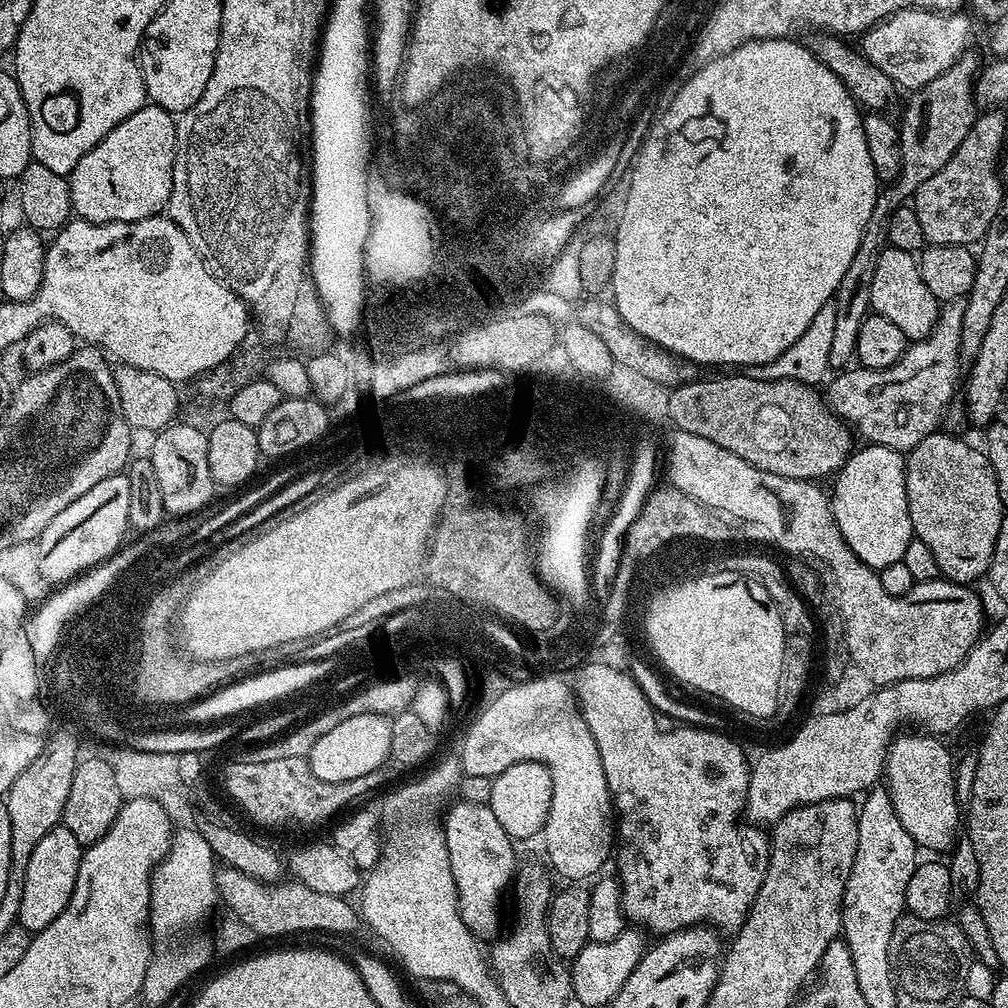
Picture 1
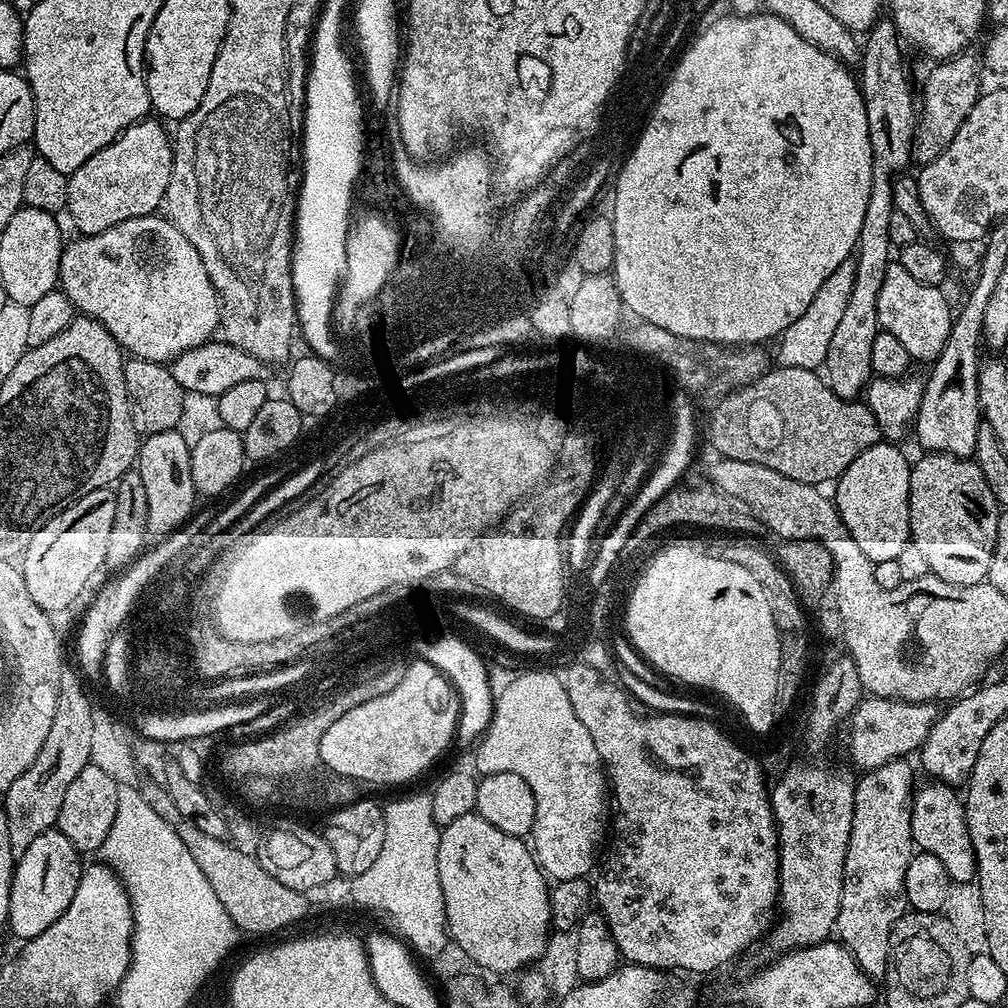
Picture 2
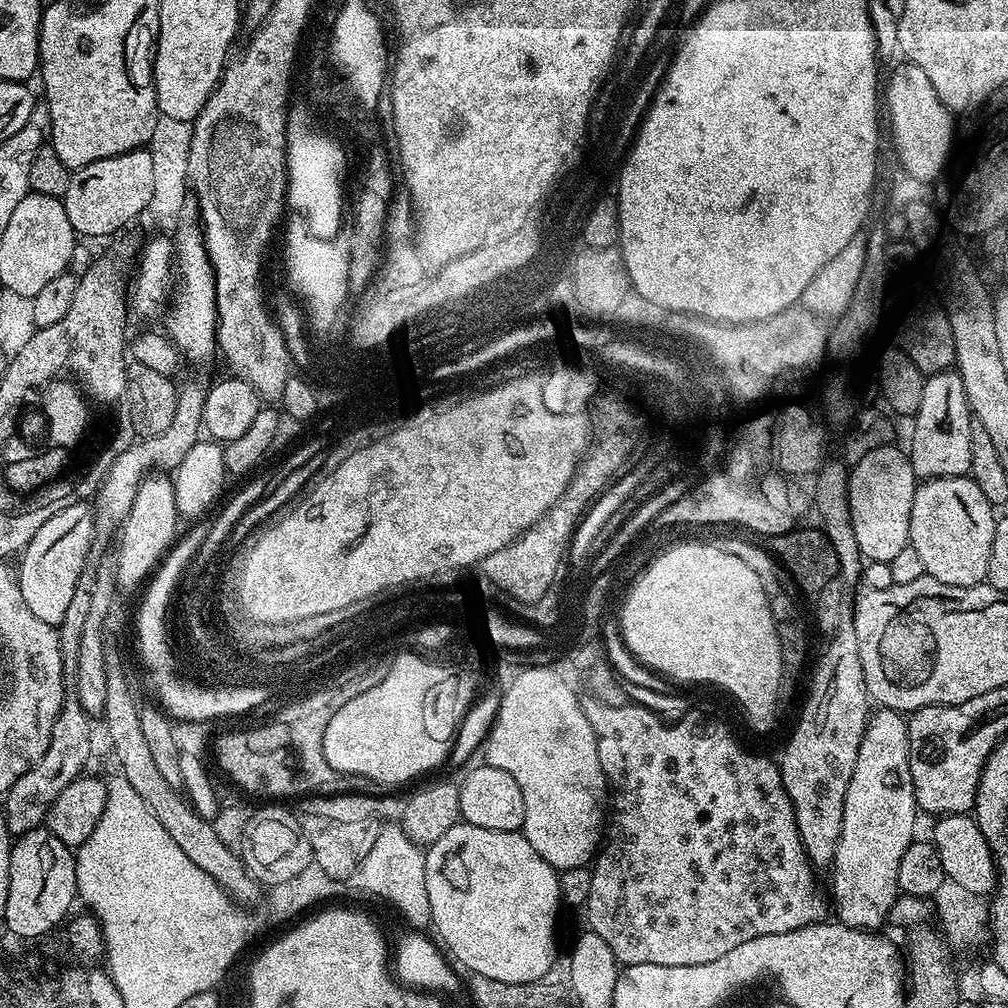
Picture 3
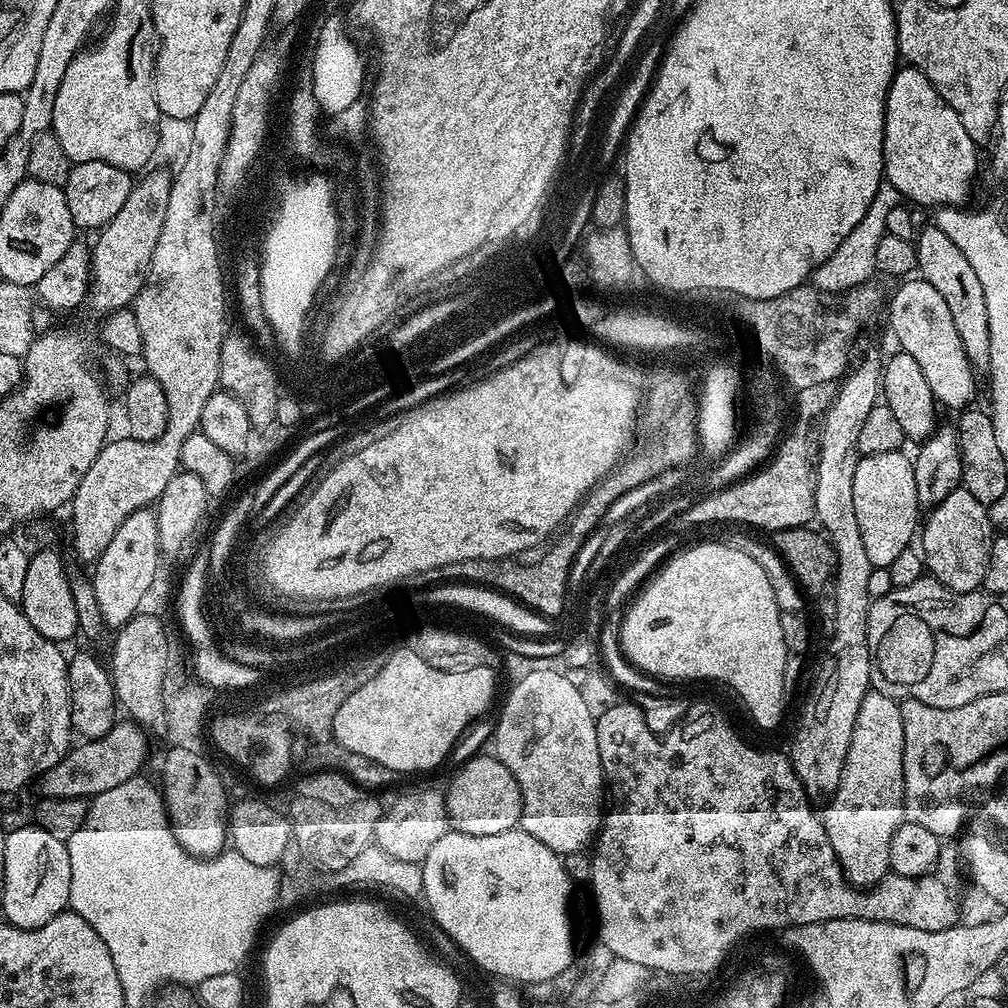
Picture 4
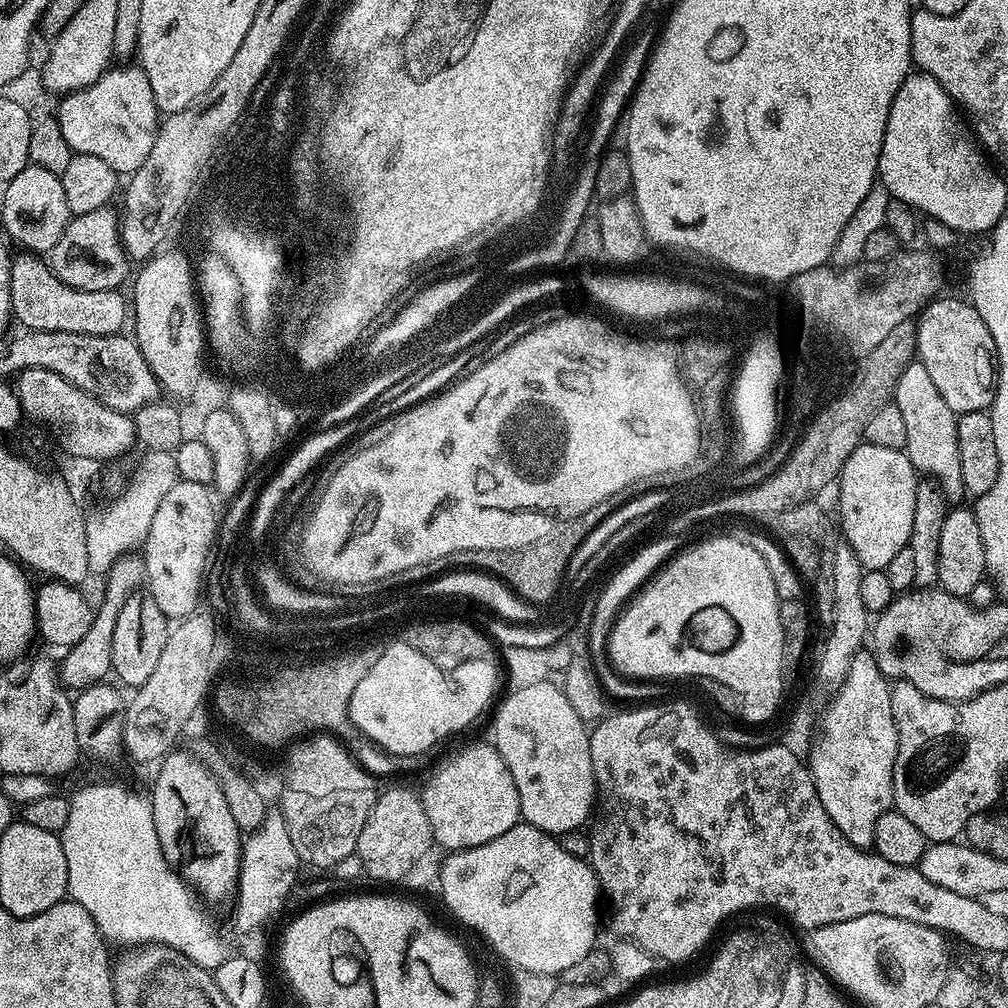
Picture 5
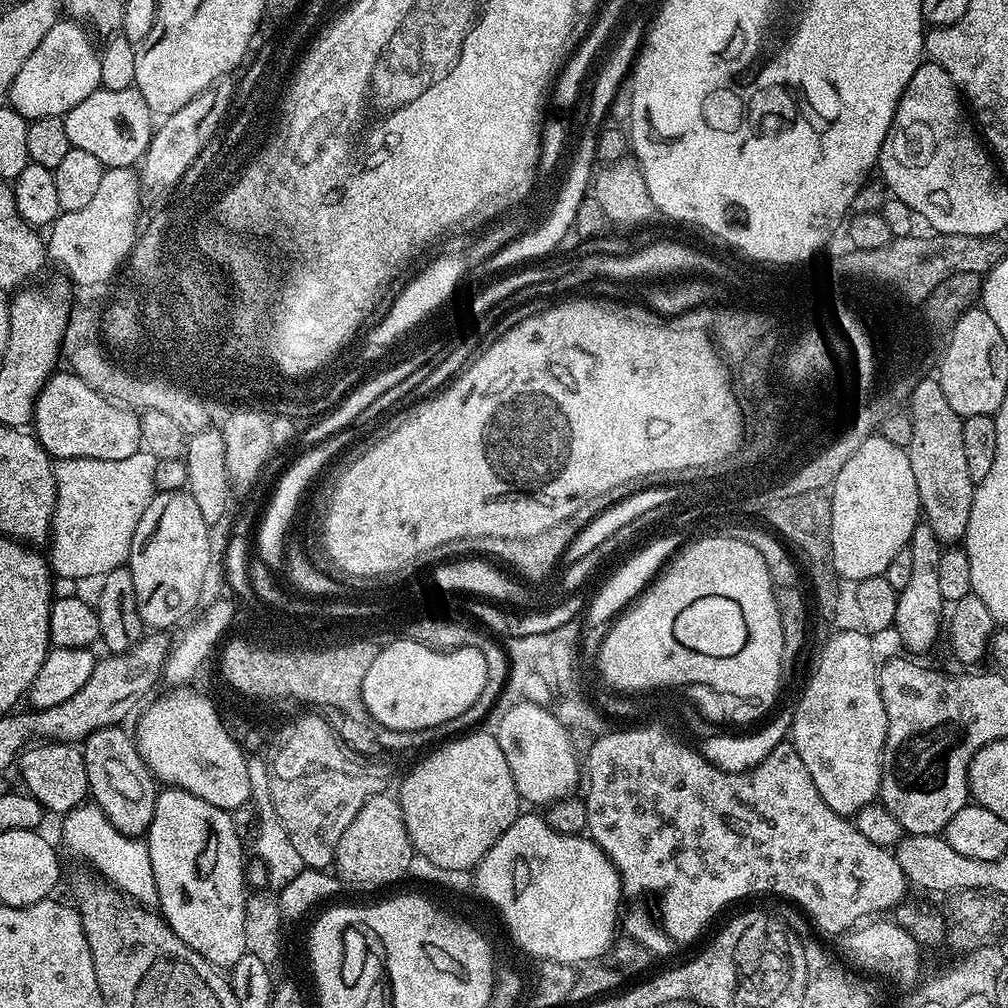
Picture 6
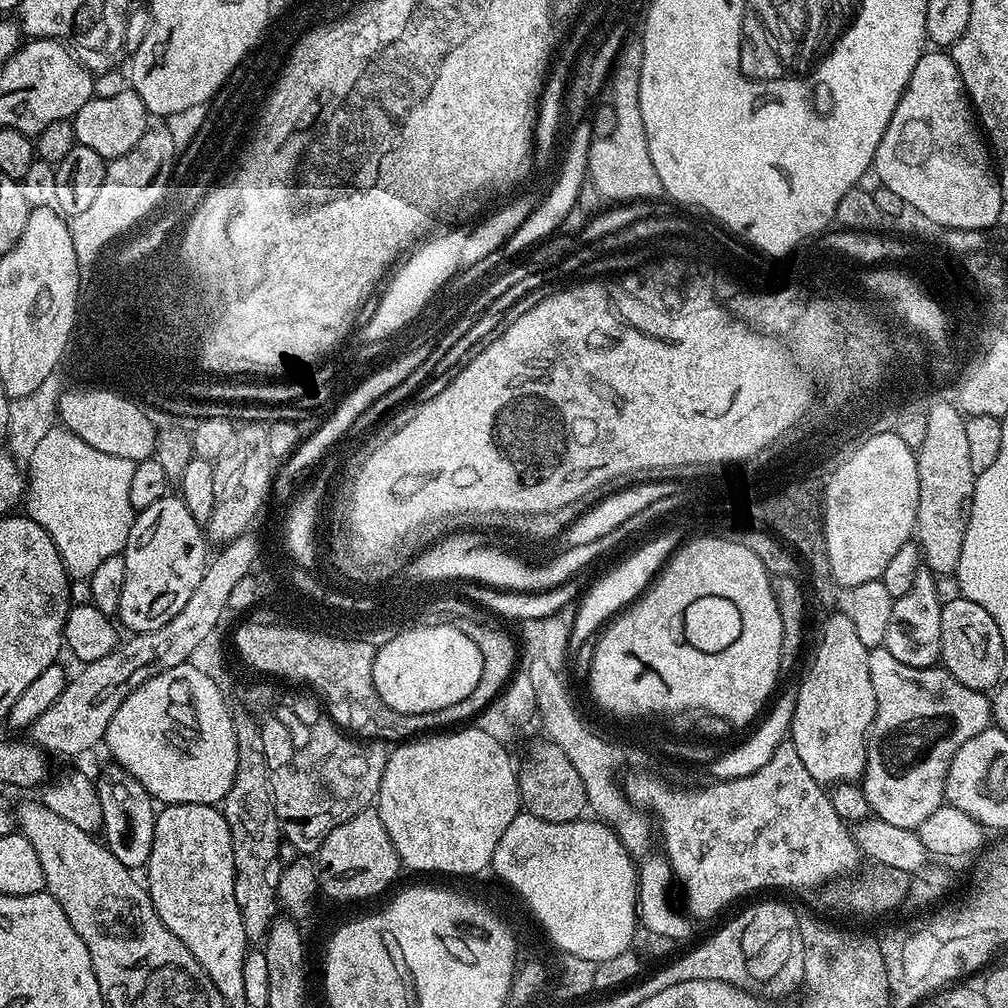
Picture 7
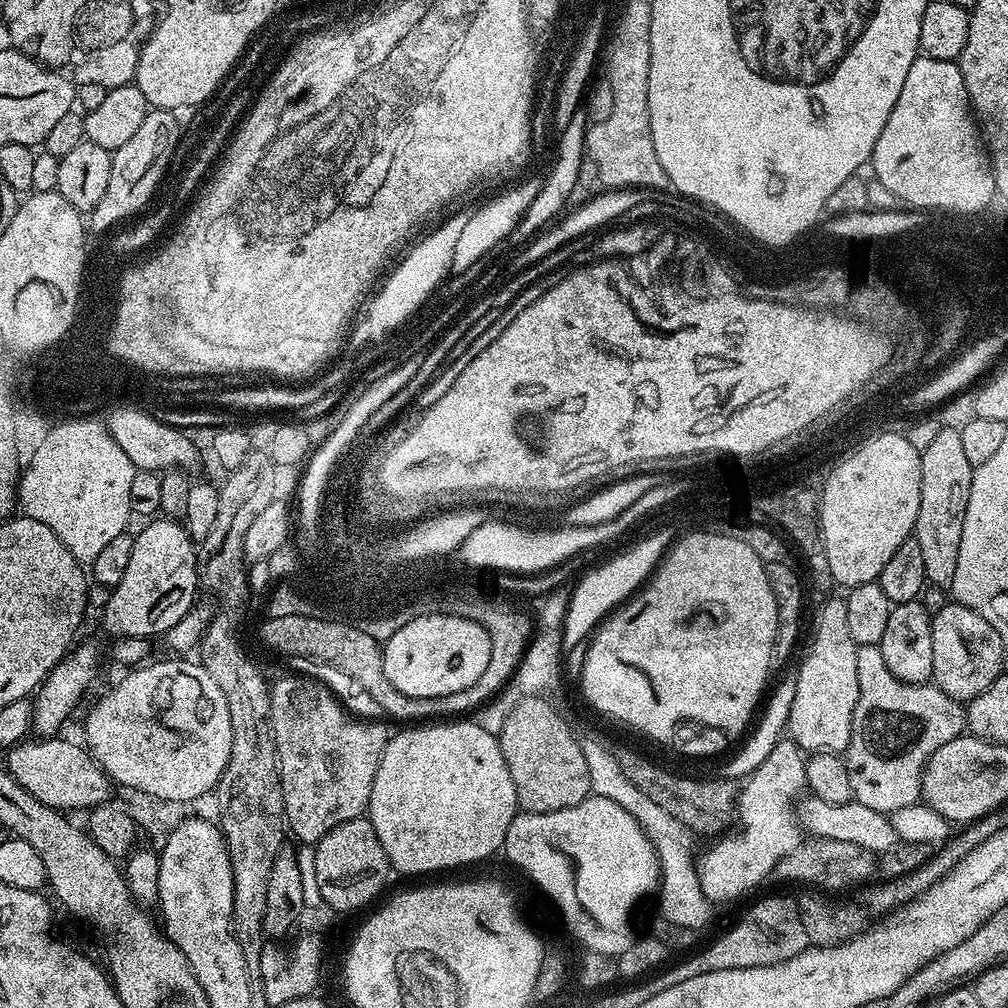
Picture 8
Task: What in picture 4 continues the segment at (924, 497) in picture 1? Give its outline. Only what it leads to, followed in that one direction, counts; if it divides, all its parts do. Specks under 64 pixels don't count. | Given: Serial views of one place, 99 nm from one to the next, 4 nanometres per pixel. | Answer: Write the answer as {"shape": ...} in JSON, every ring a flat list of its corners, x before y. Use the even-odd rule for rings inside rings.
{"shape":[[961,486,946,494,946,498,942,498,927,516,918,536,918,547,924,554,924,567,931,579,955,592,977,591,984,582,994,539,989,509]]}

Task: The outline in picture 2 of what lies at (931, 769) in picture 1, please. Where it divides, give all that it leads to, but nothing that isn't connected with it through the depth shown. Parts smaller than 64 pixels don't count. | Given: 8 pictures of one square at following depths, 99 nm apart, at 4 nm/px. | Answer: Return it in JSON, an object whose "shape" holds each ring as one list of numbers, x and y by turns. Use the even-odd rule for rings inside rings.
{"shape":[[928,782,924,789,915,793,912,801,912,842,921,852,934,854,942,866,946,866,946,874,950,874,953,884,971,884,976,880,976,855,970,842,970,834,964,817,964,802,957,789,939,782]]}

